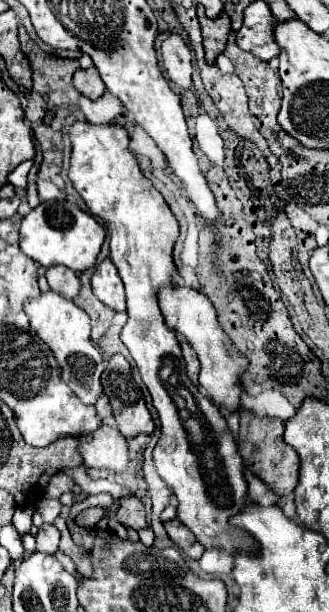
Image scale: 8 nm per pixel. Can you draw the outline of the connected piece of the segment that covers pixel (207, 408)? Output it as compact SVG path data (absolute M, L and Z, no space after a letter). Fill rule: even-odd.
M76 119L70 125L70 141L72 157L68 177L90 214L94 217L96 215L106 225L110 233L110 259L116 265L126 287L128 321L122 329L122 343L128 347L132 359L136 361L142 381L146 383L152 395L152 403L160 417L162 433L154 447L156 471L160 471L160 477L164 477L174 497L178 499L178 519L196 535L196 539L206 549L222 547L228 553L234 553L236 549L240 549L240 545L248 545L248 537L240 537L240 533L232 533L232 529L228 529L228 519L242 509L242 501L246 495L242 457L238 455L236 441L228 431L222 413L208 399L204 399L204 395L188 381L180 343L176 339L176 333L172 333L172 329L166 327L156 299L156 289L172 281L172 269L176 267L172 261L172 247L178 239L178 221L172 215L166 201L162 199L162 195L152 187L150 179L144 177L134 153L128 149L130 139L128 131L122 125L90 123Z

